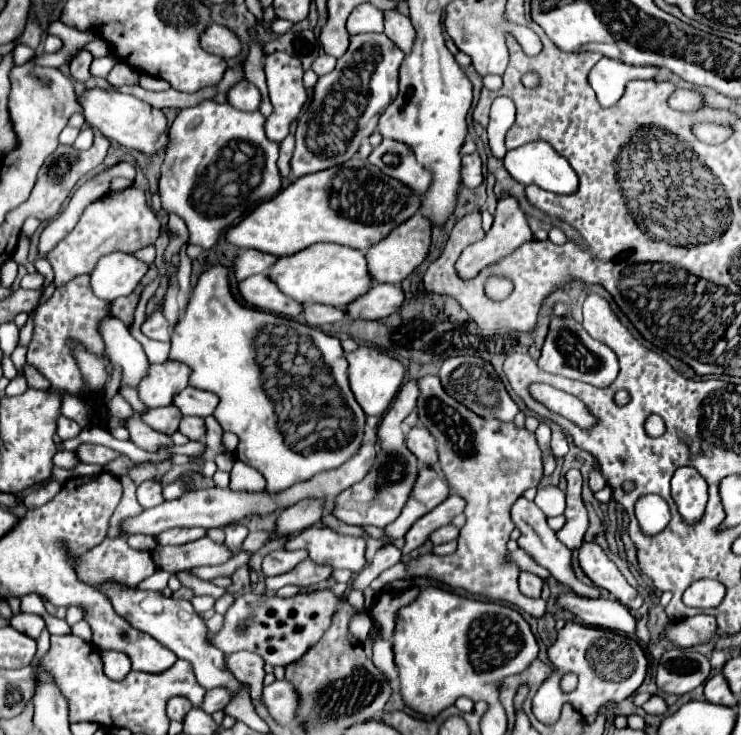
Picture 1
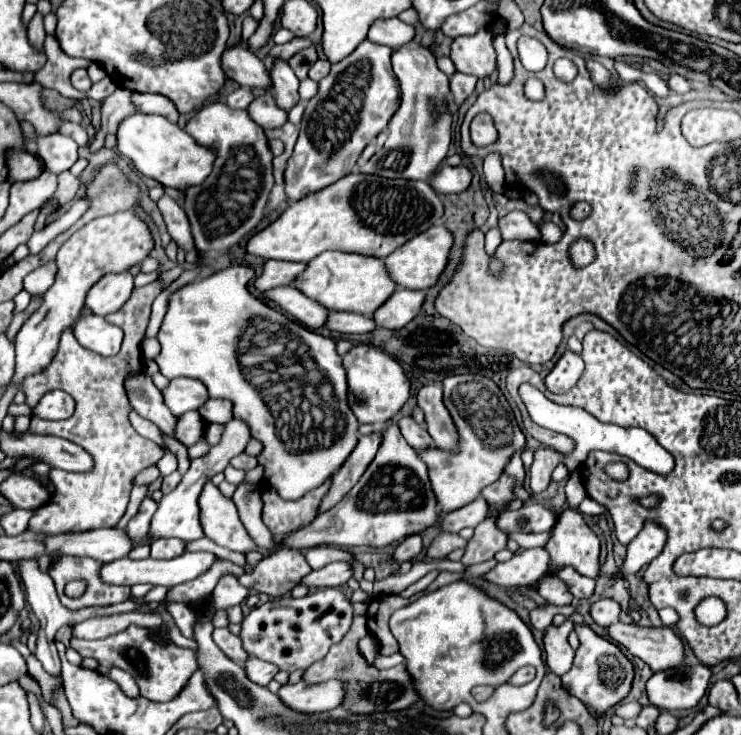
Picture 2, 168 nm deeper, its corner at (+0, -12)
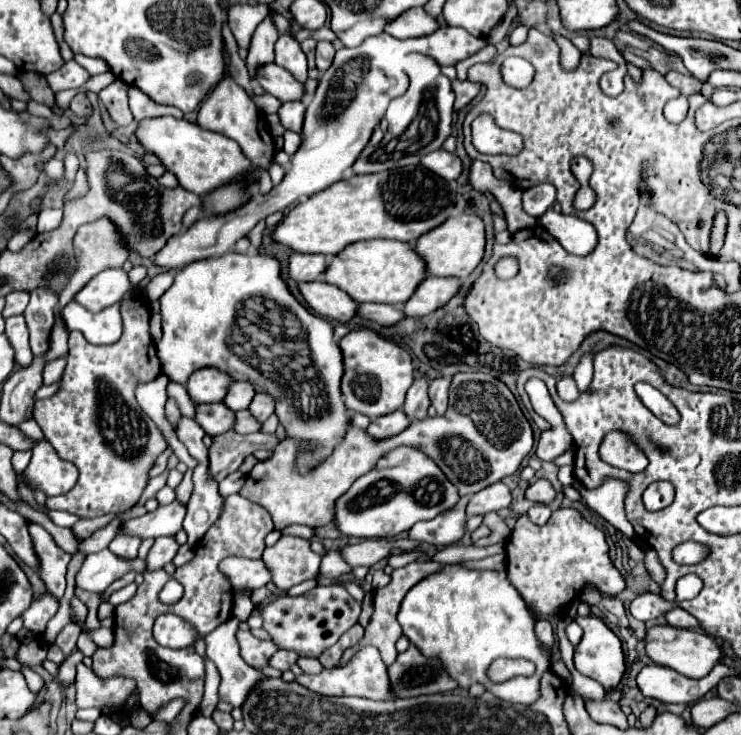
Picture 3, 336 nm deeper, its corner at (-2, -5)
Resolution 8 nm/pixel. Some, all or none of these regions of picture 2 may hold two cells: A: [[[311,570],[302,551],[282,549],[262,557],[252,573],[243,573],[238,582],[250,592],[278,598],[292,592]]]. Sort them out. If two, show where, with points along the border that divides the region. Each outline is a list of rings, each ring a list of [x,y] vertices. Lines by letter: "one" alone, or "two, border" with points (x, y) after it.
A: one

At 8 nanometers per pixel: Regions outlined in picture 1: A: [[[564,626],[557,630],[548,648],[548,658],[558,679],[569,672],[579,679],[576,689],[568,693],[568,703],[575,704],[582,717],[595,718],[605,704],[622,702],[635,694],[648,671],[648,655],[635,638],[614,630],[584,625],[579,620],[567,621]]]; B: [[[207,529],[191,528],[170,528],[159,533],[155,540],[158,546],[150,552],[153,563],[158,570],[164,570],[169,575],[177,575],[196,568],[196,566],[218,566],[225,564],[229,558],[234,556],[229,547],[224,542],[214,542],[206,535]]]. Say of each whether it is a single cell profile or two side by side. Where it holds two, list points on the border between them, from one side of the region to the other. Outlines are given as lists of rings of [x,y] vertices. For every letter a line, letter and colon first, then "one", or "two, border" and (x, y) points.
A: one
B: two, border (206, 535), (178, 545), (158, 545)

